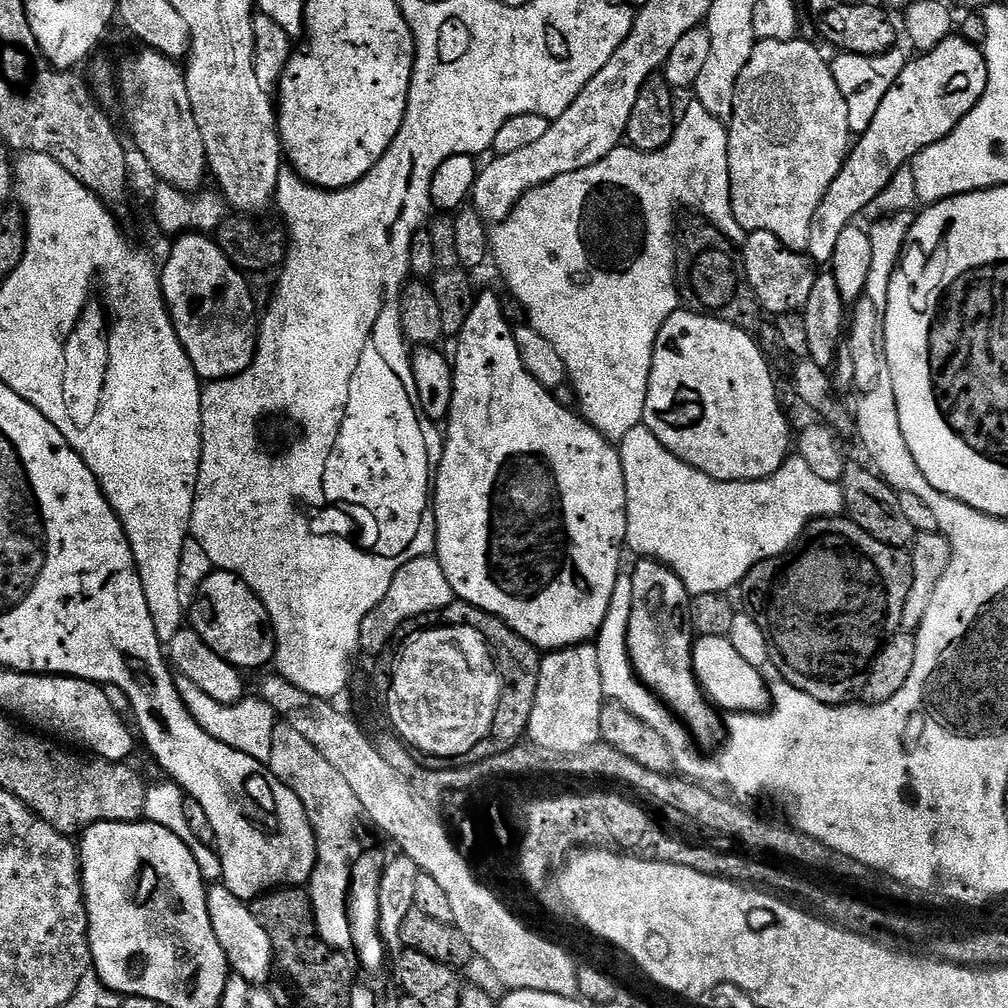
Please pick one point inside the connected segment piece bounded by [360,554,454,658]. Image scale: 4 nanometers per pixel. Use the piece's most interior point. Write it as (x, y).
(421, 587)

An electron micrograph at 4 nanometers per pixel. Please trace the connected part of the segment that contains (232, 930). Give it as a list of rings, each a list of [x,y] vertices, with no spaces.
[[[216,882],[208,888],[208,909],[210,910],[210,926],[214,926],[214,938],[218,938],[218,946],[228,959],[229,969],[235,975],[246,978],[253,986],[264,986],[269,983],[272,974],[272,947],[266,930],[254,918],[251,907],[245,901],[234,898],[228,887]]]

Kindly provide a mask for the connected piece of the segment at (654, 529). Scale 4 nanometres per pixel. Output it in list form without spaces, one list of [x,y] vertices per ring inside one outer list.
[[[649,428],[630,430],[618,442],[622,474],[626,478],[628,503],[627,551],[649,560],[659,560],[671,568],[692,595],[731,593],[751,568],[788,551],[813,520],[839,516],[845,511],[844,489],[837,482],[818,478],[814,470],[798,454],[789,455],[774,474],[761,480],[715,480],[679,460]]]

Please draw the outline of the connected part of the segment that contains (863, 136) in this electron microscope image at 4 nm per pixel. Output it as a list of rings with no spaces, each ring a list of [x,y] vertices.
[[[960,34],[949,36],[948,40],[942,42],[942,46],[938,46],[933,52],[925,52],[915,58],[909,59],[902,74],[898,74],[894,86],[886,90],[886,98],[882,98],[882,106],[878,106],[878,114],[874,114],[874,122],[870,122],[866,131],[859,133],[858,139],[851,145],[838,178],[830,182],[830,190],[826,190],[826,198],[822,198],[822,206],[814,210],[806,255],[817,266],[822,264],[821,260],[832,261],[834,244],[838,242],[842,230],[846,230],[846,226],[857,219],[856,215],[859,217],[864,208],[870,206],[870,202],[874,202],[874,198],[878,198],[882,190],[886,190],[890,178],[894,178],[894,174],[898,174],[898,170],[905,167],[919,152],[926,150],[926,146],[934,146],[934,142],[946,138],[956,129],[958,122],[962,122],[962,118],[970,114],[970,110],[979,102],[986,90],[988,64],[984,61],[984,53]]]

